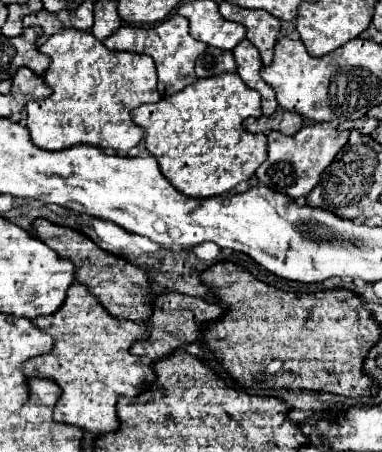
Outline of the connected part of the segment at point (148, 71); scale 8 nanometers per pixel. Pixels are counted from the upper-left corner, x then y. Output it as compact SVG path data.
M74 29L54 33L40 45L40 51L52 59L44 73L44 81L52 87L52 95L26 105L28 129L34 145L58 151L84 143L126 153L140 143L144 129L132 123L130 111L138 105L160 101L156 67L148 55L110 51L102 41L94 39L92 33Z

